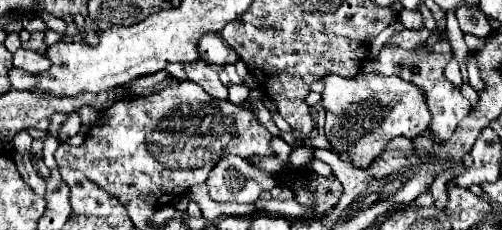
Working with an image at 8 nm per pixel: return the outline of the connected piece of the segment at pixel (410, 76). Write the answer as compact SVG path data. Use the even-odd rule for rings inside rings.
M384 44L384 48L380 50L378 54L378 60L376 62L366 62L364 64L364 72L378 72L378 74L396 74L400 76L402 80L410 80L414 84L418 84L420 88L424 88L424 94L426 94L426 100L428 100L428 106L430 106L430 112L432 112L432 124L430 124L430 130L438 136L438 140L448 140L458 124L470 114L472 106L470 102L460 94L460 90L456 90L452 86L452 82L446 80L444 76L444 66L448 64L452 52L450 52L450 46L448 44L434 44L434 56L426 56L426 52L422 50L418 56L414 56L410 50L402 50L398 46L392 46L392 44Z

